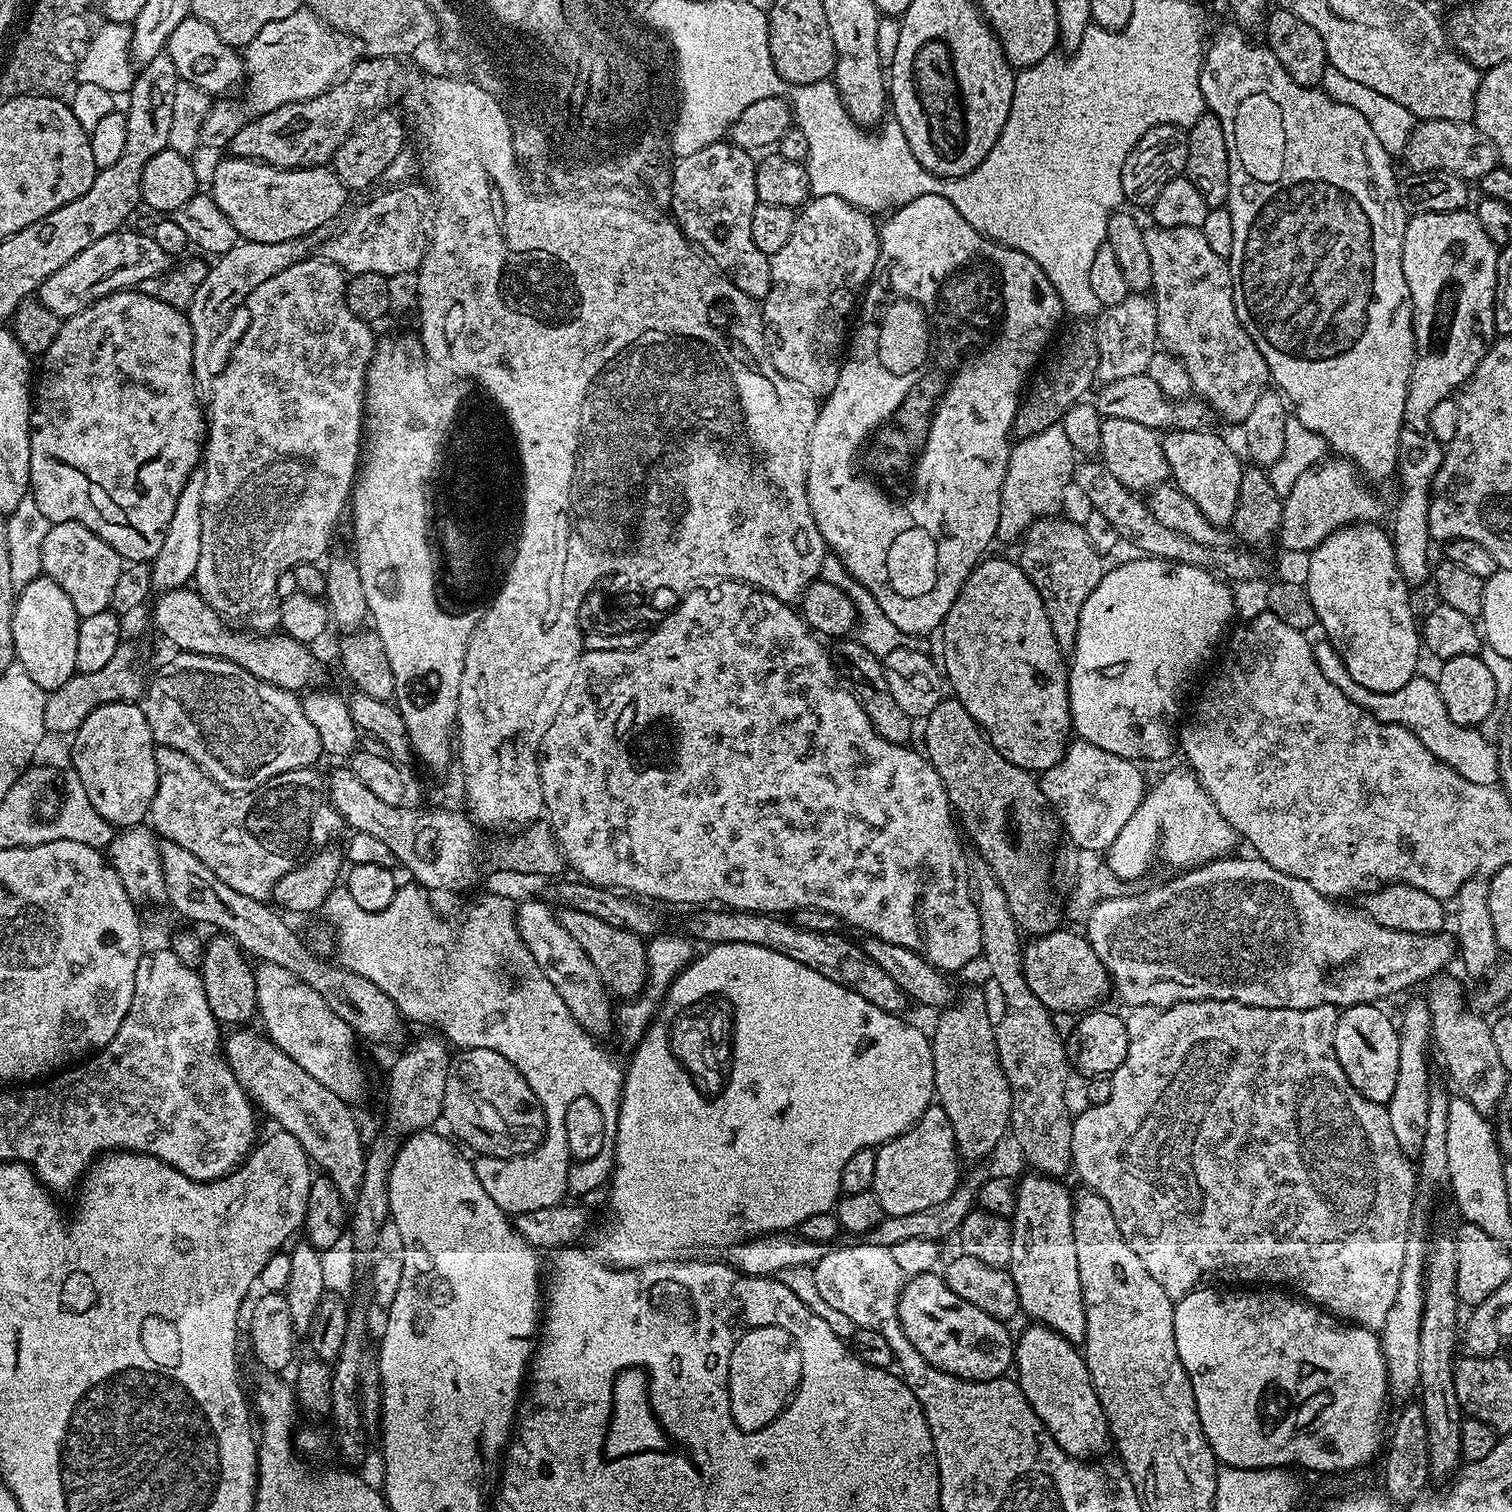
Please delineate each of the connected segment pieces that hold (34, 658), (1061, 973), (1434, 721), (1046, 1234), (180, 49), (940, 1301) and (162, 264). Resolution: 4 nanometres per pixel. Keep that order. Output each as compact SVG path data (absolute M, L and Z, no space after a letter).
M43 574L31 580L24 588L19 589L18 595L15 597L12 610L14 660L15 663L24 667L26 674L30 674L30 678L34 678L34 682L38 682L38 686L46 694L58 690L58 686L65 684L71 676L75 676L77 673L78 626L81 619L82 617L74 610L74 602L70 602L66 590L62 590L62 586L58 586L58 582L54 582Z
M1061 926L1054 932L1029 939L1023 945L1024 974L1030 990L1053 1014L1076 1012L1083 1014L1095 1009L1099 1000L1110 996L1113 987L1111 976L1104 969L1102 958L1094 954L1087 935L1067 932Z
M1320 638L1320 641L1318 639L1315 641L1312 657L1318 662L1318 670L1322 670L1322 674L1330 678L1330 682L1334 682L1338 690L1342 690L1342 694L1346 694L1354 703L1367 708L1368 713L1378 717L1383 724L1401 724L1402 727L1409 728L1436 755L1437 760L1448 764L1458 774L1462 774L1466 782L1491 785L1497 783L1500 774L1497 745L1493 741L1491 744L1475 727L1467 728L1455 724L1448 717L1446 706L1442 702L1442 694L1436 688L1435 679L1427 680L1423 674L1417 674L1410 682L1406 682L1406 686L1402 686L1402 690L1371 692L1358 686L1358 682L1350 678L1342 658L1333 650L1327 639Z
M1029 1175L1016 1184L1016 1205L1010 1217L1010 1271L1018 1290L1020 1312L1028 1315L1029 1321L1046 1324L1070 1343L1080 1346L1086 1334L1086 1310L1082 1281L1078 1279L1078 1253L1074 1247L1074 1196L1059 1179Z
M188 16L170 34L166 51L174 62L177 77L185 84L193 84L208 93L209 97L220 98L236 79L241 79L244 62L241 53L218 38L214 26L206 26L197 16Z
M923 1272L905 1283L898 1298L898 1318L914 1350L946 1374L963 1380L999 1380L1013 1367L1014 1336L1008 1333L1009 1325L958 1298L936 1272Z
M128 231L111 232L98 238L98 242L74 254L74 258L70 258L62 270L54 270L54 274L42 281L38 289L42 306L56 316L67 318L86 310L111 292L135 289L146 278L154 278L168 271L170 258L166 250L162 250L162 246L158 246L150 234L144 233L143 236L140 232Z

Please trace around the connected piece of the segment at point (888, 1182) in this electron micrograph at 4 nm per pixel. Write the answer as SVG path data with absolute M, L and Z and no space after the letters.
M933 1102L901 1136L895 1136L876 1148L874 1182L870 1191L878 1198L885 1216L918 1214L920 1210L930 1210L930 1206L938 1206L946 1202L946 1198L954 1194L957 1184L962 1179L960 1167L962 1164L958 1159L954 1128L950 1126L950 1118L946 1118L946 1110L942 1110L939 1103Z

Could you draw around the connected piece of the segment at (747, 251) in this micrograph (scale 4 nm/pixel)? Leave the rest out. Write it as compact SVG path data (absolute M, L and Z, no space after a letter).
M717 142L689 156L681 156L675 163L670 172L672 190L670 211L678 227L683 230L684 237L691 240L693 245L719 269L731 284L738 286L738 290L746 293L751 300L763 301L772 285L770 278L772 261L766 254L762 254L762 250L758 250L758 246L754 246L754 238L750 234L750 218L754 218L754 206L758 203L756 198L757 161L753 153L731 142Z

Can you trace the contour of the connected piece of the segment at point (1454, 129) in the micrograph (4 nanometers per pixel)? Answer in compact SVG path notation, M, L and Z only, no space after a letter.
M1422 120L1415 125L1412 136L1405 145L1402 159L1416 174L1453 172L1469 182L1479 182L1501 163L1494 142L1472 122L1446 122Z

